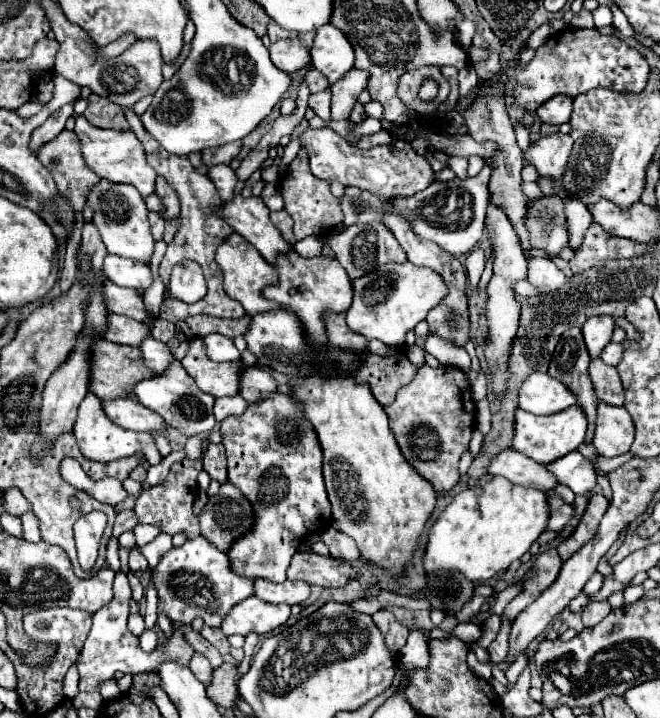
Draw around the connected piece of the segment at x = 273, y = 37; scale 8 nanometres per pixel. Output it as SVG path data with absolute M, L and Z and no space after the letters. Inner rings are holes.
M270 21L270 25L268 25L268 37L270 37L270 41L274 43L274 41L280 41L280 39L290 39L290 37L298 37L298 33L290 33L288 29L282 29L278 23L274 23L274 21Z

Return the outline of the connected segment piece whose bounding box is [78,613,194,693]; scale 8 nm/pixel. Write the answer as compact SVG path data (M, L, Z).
M114 613L114 617L96 617L94 615L94 623L90 629L90 635L84 643L84 649L80 653L80 661L78 661L78 671L80 671L80 691L92 693L98 691L98 685L102 685L104 681L112 679L116 671L120 673L158 673L158 667L166 661L174 661L180 665L188 665L190 657L194 655L194 649L188 645L182 629L172 629L170 635L166 635L166 645L162 649L154 649L152 653L144 653L140 649L140 641L138 637L134 637L128 627L126 627L126 615L118 615Z

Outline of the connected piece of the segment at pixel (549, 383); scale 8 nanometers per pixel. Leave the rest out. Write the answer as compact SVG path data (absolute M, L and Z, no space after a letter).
M548 373L530 375L520 389L520 407L534 415L554 415L576 405L574 393Z

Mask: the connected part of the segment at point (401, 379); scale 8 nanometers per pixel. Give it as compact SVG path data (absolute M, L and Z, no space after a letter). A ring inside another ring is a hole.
M392 347L392 357L370 355L368 363L356 375L358 383L368 383L376 401L386 407L394 403L398 389L408 385L414 379L416 367L408 361L406 353L398 347Z

